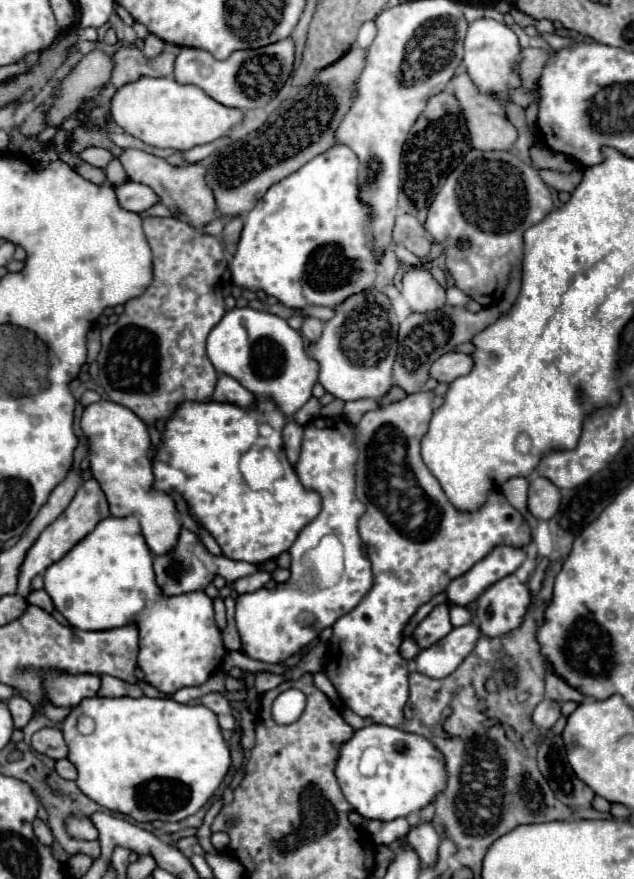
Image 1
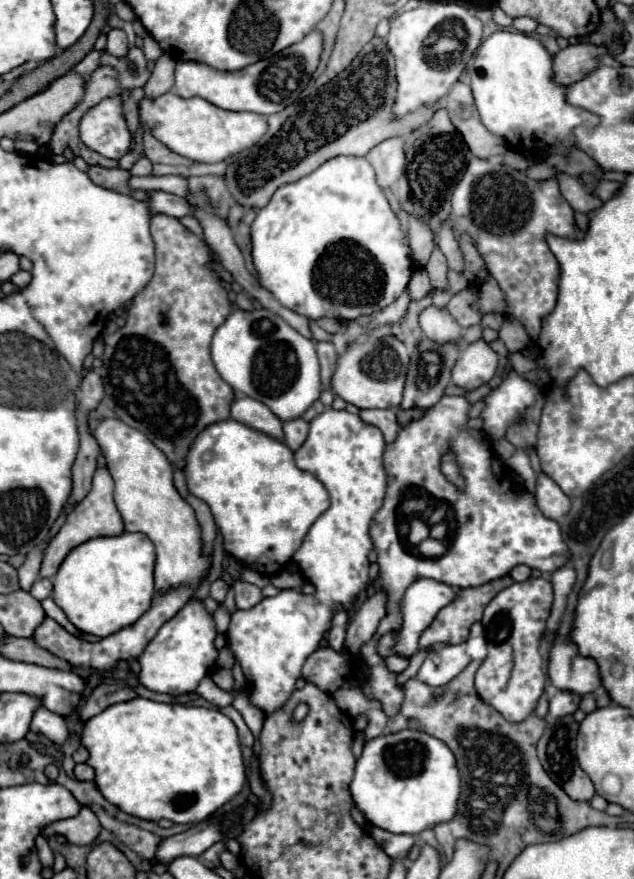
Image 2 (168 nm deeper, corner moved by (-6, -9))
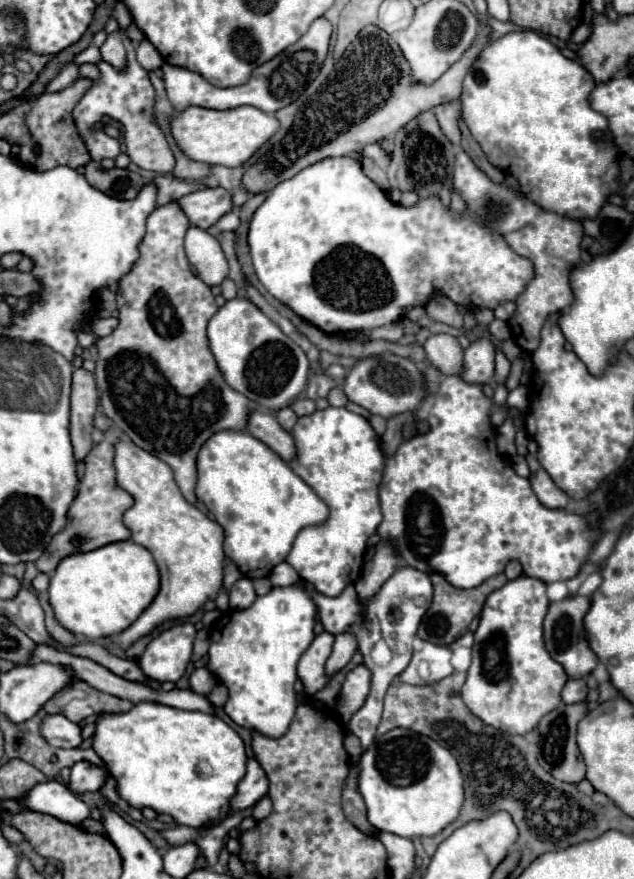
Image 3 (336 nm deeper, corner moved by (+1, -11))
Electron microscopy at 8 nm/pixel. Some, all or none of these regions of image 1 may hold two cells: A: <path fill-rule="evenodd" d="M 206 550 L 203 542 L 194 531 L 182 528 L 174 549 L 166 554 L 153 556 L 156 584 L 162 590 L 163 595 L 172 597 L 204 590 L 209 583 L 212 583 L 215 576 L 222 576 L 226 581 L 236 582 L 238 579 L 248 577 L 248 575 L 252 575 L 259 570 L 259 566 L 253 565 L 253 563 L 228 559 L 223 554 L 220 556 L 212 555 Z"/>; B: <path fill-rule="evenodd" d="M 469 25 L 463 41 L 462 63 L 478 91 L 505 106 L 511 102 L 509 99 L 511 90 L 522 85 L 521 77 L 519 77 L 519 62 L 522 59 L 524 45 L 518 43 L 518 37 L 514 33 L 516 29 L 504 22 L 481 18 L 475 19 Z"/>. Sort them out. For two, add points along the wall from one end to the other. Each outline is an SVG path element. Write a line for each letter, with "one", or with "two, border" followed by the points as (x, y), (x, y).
A: one
B: one

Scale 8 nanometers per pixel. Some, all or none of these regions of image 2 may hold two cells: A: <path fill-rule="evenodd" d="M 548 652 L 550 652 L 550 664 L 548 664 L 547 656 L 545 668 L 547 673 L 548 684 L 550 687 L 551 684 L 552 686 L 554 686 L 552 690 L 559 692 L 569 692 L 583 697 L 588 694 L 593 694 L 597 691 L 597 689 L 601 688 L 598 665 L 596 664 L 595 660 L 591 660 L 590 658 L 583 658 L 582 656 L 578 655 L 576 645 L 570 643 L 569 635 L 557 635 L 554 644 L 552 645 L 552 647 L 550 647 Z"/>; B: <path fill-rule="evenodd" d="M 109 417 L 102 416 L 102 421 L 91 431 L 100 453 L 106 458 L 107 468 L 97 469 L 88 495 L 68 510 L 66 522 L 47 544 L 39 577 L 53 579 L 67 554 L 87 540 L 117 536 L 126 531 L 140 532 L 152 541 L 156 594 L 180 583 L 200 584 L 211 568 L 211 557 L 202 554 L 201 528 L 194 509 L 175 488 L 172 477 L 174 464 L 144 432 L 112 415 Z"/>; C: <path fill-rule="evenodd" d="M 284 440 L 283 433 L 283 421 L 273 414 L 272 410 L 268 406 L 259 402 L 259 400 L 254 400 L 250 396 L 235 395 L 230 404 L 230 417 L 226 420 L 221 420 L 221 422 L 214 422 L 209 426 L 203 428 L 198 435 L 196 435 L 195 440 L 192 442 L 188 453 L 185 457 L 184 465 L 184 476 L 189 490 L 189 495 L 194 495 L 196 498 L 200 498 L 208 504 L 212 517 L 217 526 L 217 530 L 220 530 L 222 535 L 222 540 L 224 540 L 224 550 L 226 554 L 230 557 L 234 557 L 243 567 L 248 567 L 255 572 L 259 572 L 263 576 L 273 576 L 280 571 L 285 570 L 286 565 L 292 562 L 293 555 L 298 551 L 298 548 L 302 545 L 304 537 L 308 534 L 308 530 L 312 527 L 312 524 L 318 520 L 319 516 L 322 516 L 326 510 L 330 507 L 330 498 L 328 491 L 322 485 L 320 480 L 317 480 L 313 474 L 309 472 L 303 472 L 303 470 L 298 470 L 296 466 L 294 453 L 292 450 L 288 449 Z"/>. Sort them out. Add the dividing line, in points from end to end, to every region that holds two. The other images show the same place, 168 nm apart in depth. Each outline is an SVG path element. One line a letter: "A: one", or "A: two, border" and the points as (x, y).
A: one
B: two, border (107, 468), (109, 476), (114, 482), (113, 496), (115, 507), (121, 517), (125, 530)
C: two, border (230, 417), (256, 429), (282, 441)

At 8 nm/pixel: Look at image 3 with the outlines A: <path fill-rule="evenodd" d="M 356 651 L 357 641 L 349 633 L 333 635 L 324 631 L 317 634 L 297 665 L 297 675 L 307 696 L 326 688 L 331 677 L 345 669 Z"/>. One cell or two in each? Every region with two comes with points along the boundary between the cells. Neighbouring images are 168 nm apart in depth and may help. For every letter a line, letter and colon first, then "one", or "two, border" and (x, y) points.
A: two, border (335, 635), (330, 654), (324, 663), (324, 674), (329, 679)

